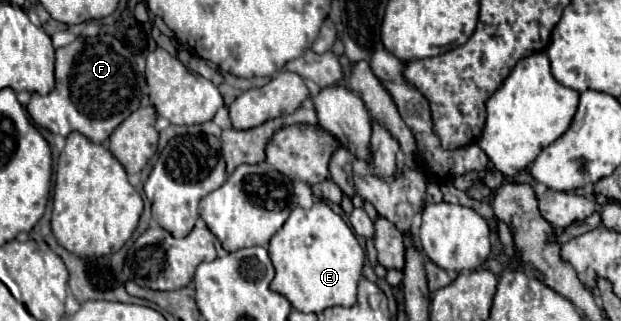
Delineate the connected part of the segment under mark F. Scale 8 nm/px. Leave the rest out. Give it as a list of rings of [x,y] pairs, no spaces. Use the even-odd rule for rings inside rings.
[[[112,34],[96,38],[78,36],[72,44],[56,50],[56,86],[50,94],[32,94],[26,106],[30,118],[54,134],[80,132],[96,144],[108,140],[114,128],[140,106],[140,86],[134,54]]]

